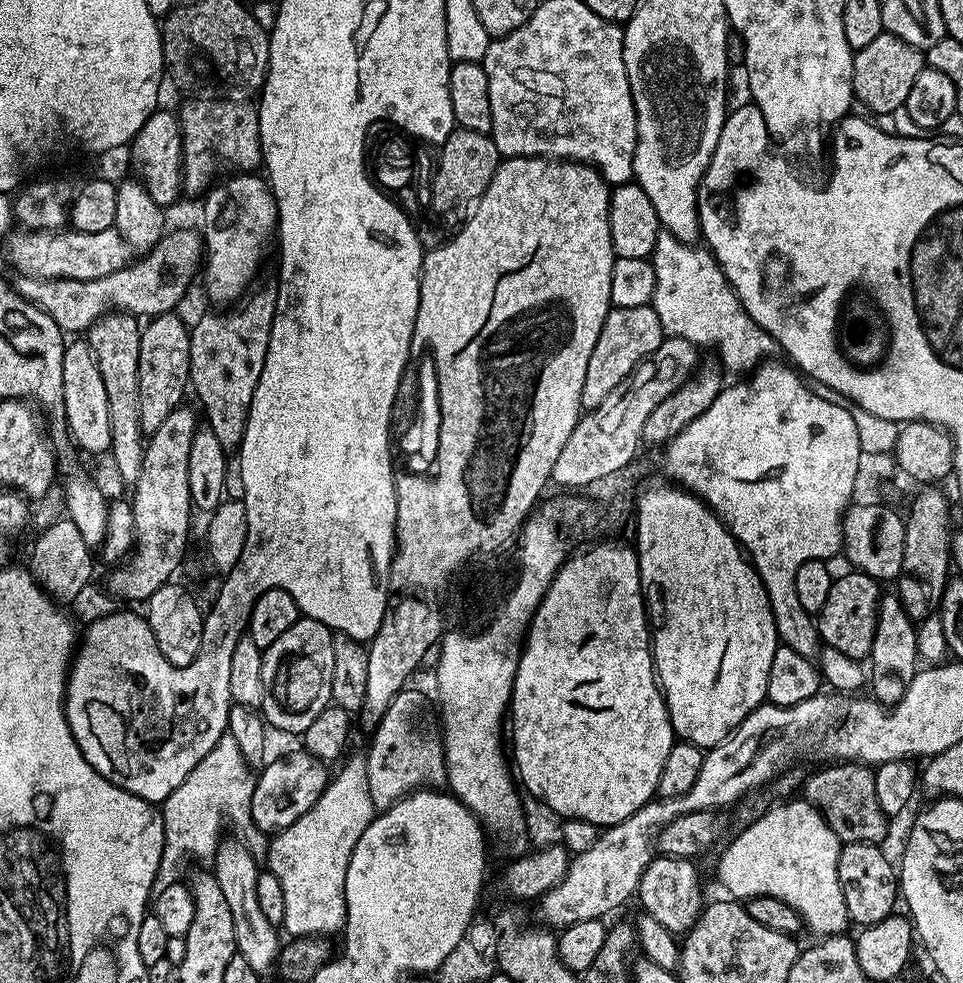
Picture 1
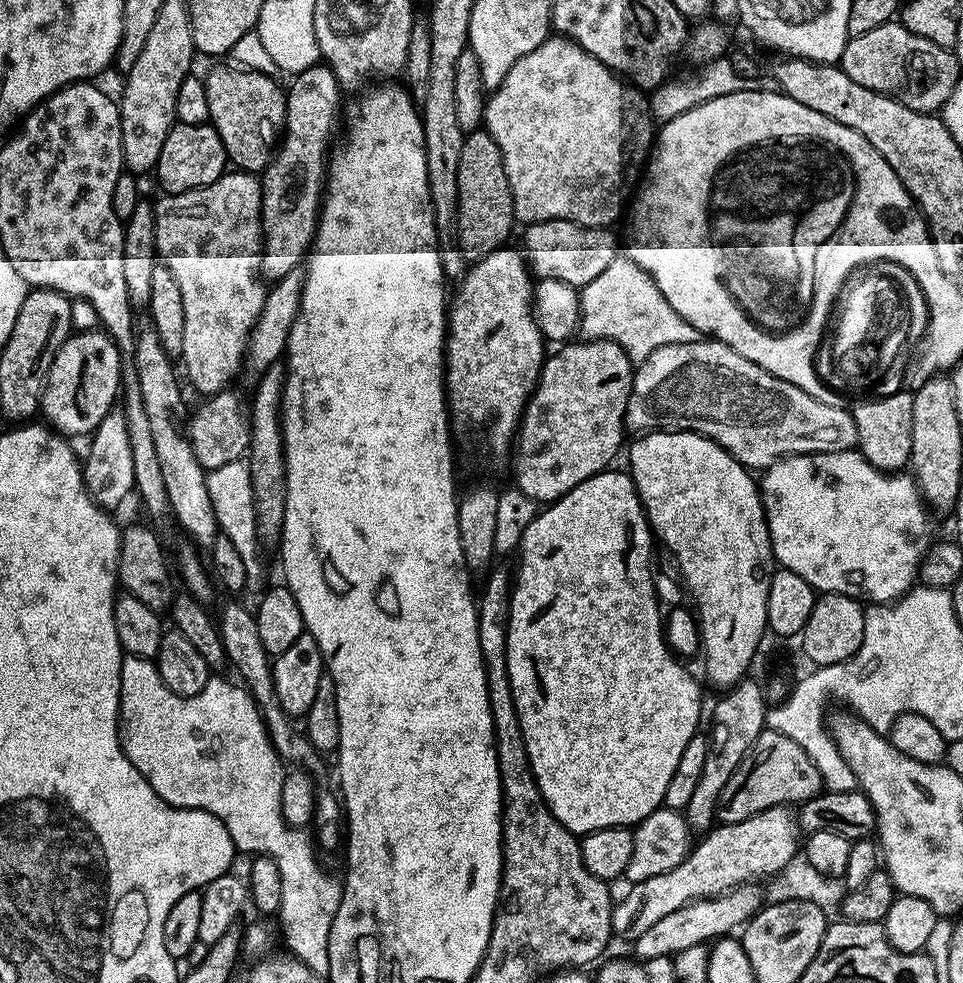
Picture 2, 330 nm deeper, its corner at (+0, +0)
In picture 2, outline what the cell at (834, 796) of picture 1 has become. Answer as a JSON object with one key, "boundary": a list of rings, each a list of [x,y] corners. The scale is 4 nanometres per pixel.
{"boundary":[[[765,730],[758,734],[746,758],[742,758],[738,770],[734,770],[726,790],[722,790],[716,819],[720,824],[746,822],[746,818],[754,818],[754,814],[762,814],[762,810],[799,806],[823,791],[824,779],[818,774],[818,766],[810,762],[810,754],[806,754],[794,738]]]}

